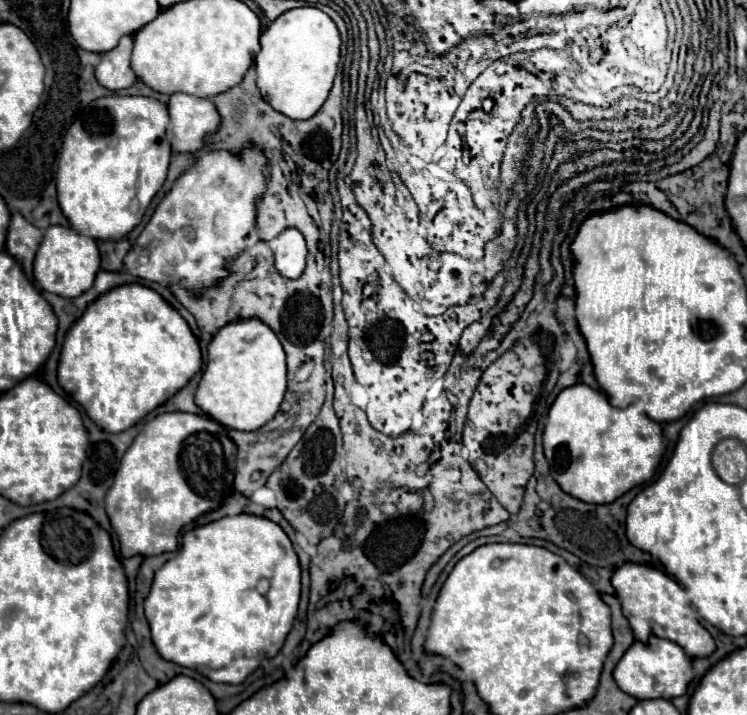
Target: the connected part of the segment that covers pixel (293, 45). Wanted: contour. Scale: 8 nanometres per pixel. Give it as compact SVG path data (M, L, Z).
M300 7L282 13L260 37L260 53L254 59L256 85L262 97L292 119L310 119L326 101L340 61L340 33L334 21L316 7Z

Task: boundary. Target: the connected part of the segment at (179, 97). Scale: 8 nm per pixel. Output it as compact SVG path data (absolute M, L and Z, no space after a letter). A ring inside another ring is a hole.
M174 93L168 101L170 125L168 141L172 151L196 151L202 145L204 135L212 133L220 121L212 99L198 99L186 93Z

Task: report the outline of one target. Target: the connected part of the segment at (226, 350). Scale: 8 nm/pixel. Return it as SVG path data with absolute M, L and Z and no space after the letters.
M240 319L224 325L208 345L208 365L196 389L196 405L220 425L256 431L268 423L286 393L286 353L274 331L260 319Z

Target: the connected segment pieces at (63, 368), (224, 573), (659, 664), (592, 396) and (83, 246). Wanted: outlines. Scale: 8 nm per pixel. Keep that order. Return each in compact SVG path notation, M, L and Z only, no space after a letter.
M126 283L100 295L70 327L60 353L58 383L76 403L86 409L88 417L100 429L120 433L136 425L152 409L178 393L194 377L194 373L200 371L200 365L200 345L192 335L186 319L150 287L140 283Z
M240 513L236 517L222 517L218 521L212 521L208 525L200 525L188 533L184 533L182 537L182 547L178 549L176 557L166 561L154 575L154 581L152 581L152 589L150 589L150 595L146 597L146 619L150 623L150 629L152 629L152 641L158 649L158 653L166 659L166 661L174 661L182 667L190 667L190 669L196 669L198 673L202 673L204 677L216 681L216 683L242 683L258 665L264 657L274 657L292 623L294 623L294 617L296 617L296 611L298 611L298 601L300 601L300 565L298 565L298 555L294 553L294 547L288 539L288 535L284 533L284 529L280 525L276 525L274 521L268 521L266 517L256 517L256 515L248 515L248 513Z
M650 637L646 643L634 641L614 669L614 681L618 687L636 699L674 699L686 693L692 677L692 659L680 649L680 645L660 637Z
M572 385L556 397L548 411L548 421L544 427L544 455L550 465L550 473L560 485L560 489L584 503L612 503L622 497L632 487L648 481L664 453L662 443L662 427L660 423L652 421L640 403L628 405L624 409L616 409L608 403L606 395L600 391L590 389L588 385Z
M52 225L44 233L44 241L40 243L40 253L36 253L34 261L34 277L36 283L50 293L60 297L78 297L92 287L92 281L100 269L100 251L96 239L84 237L70 227Z

